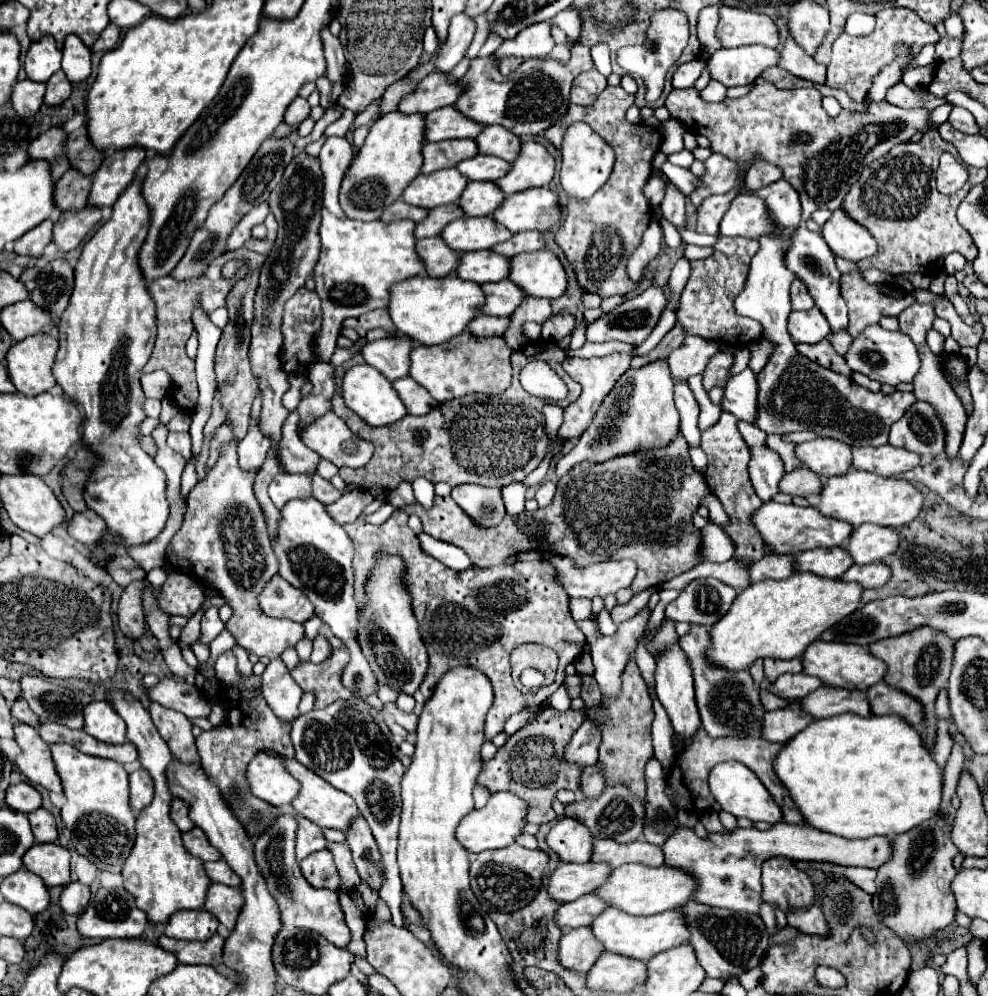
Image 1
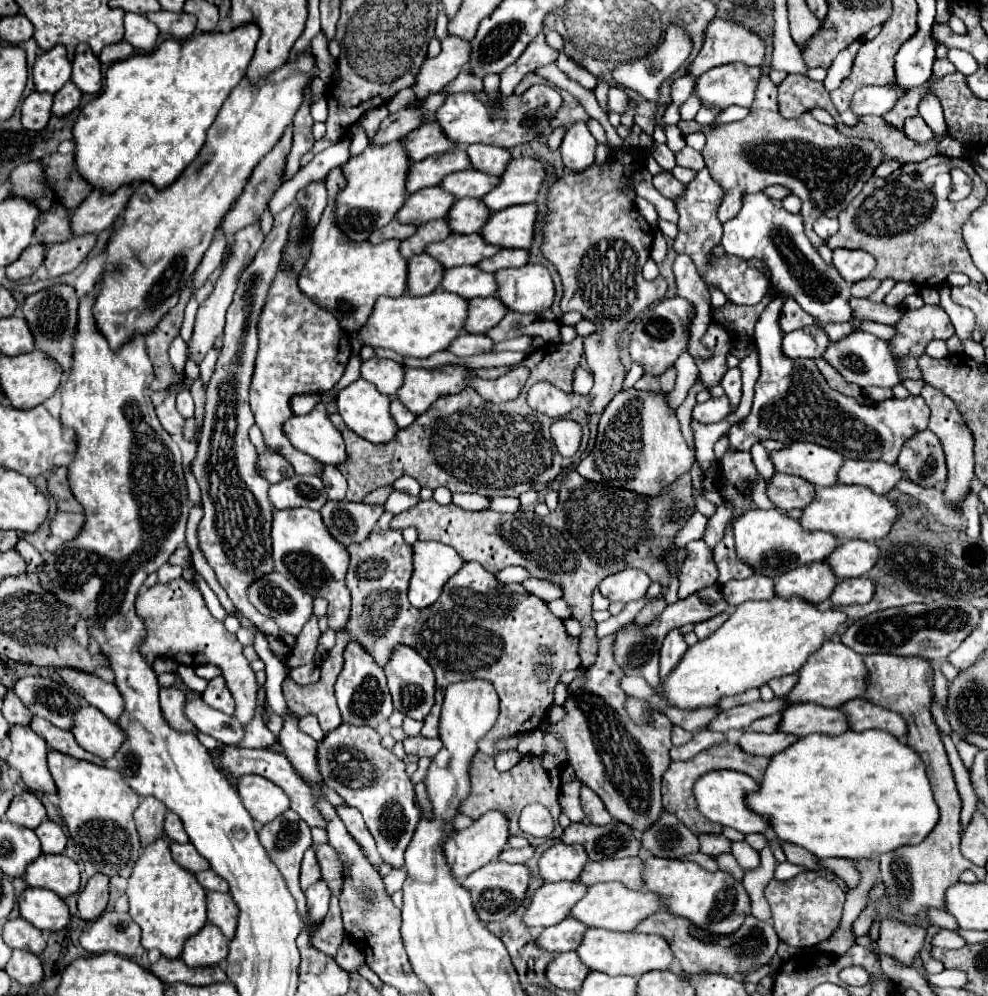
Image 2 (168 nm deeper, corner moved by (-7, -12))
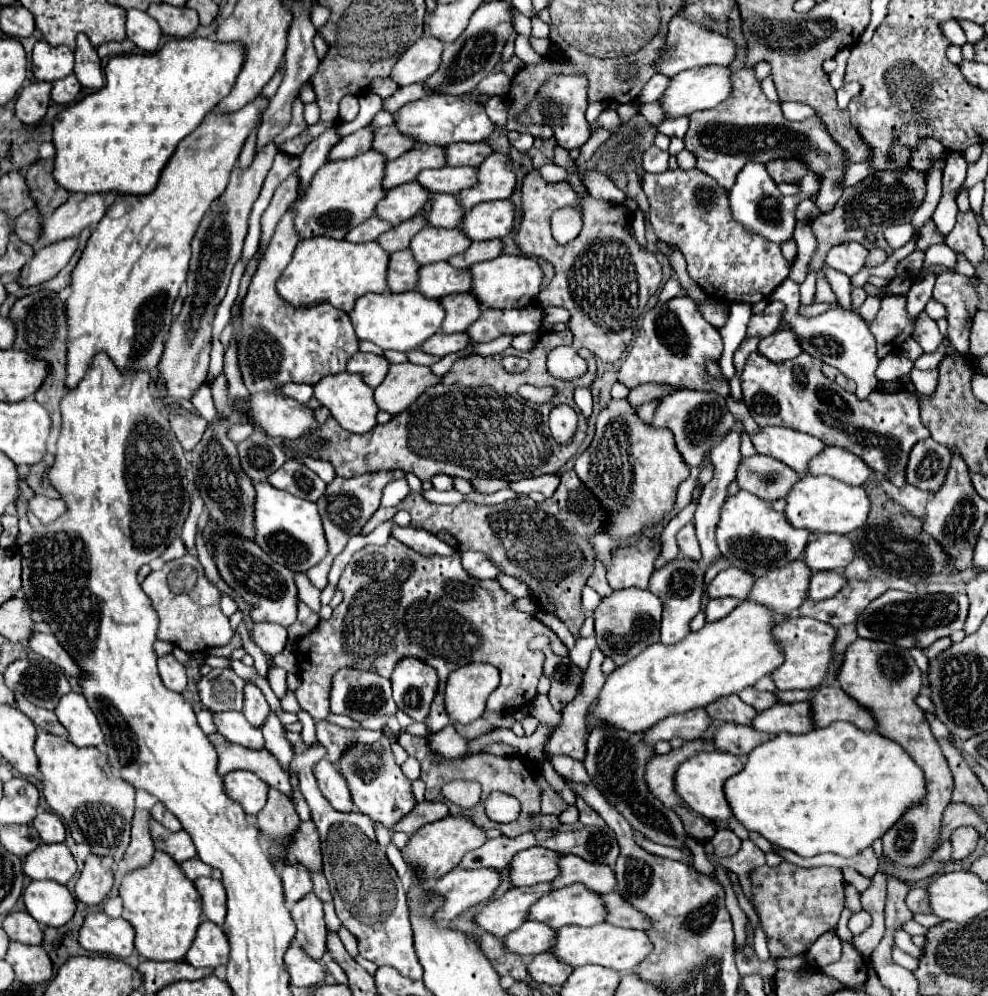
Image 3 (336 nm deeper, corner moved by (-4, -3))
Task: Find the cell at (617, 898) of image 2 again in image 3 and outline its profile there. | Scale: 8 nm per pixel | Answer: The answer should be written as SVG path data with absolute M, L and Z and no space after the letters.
M569 885L543 895L527 913L527 921L539 921L551 929L563 925L597 925L605 921L605 907L599 893L585 889L583 885Z

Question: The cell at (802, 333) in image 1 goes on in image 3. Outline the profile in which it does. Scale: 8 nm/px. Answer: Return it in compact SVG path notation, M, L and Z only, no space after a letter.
M777 331L759 341L757 351L773 363L783 363L795 359L801 353L799 341L791 331Z

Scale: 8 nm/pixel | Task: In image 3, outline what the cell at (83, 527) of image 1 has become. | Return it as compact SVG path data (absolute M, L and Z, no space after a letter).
M33 495L29 501L29 509L41 523L53 523L65 513L65 503L61 499L49 499L45 495Z

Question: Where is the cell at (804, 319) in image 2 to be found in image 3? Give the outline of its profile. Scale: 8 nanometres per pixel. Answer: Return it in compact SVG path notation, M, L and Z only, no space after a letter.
M771 301L763 313L757 313L751 317L747 325L747 337L767 337L777 331L779 321L781 321L783 305L779 301Z

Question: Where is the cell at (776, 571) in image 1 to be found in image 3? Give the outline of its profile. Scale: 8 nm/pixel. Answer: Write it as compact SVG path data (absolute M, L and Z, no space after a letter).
M729 567L725 571L719 571L715 579L707 585L707 595L709 599L719 599L719 597L735 597L735 599L745 599L751 591L753 577L737 567Z

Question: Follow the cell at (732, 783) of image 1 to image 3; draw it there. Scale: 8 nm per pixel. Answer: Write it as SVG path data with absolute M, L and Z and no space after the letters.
M699 751L697 755L683 761L675 771L675 791L677 795L699 815L707 819L729 819L731 809L723 795L723 783L727 777L739 773L743 769L743 759L723 751Z

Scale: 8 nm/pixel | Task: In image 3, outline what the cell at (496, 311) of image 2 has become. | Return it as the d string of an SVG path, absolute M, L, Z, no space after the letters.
M457 293L441 297L439 303L445 309L445 319L441 325L443 333L463 333L479 315L479 303L471 293Z

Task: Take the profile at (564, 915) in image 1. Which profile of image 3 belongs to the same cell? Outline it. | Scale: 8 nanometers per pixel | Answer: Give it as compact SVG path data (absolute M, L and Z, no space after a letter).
M525 921L503 939L503 949L521 957L533 957L549 951L553 941L555 929L547 929L547 925L539 925L537 921Z

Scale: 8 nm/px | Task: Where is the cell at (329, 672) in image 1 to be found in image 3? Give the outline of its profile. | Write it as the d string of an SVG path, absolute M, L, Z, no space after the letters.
M391 537L387 545L383 547L367 545L351 557L351 561L347 563L339 579L339 591L343 593L343 601L333 609L331 619L319 621L319 625L311 633L307 633L301 641L295 643L297 649L295 655L299 661L299 675L301 675L301 685L295 691L295 697L299 705L315 721L325 720L331 713L329 695L332 677L339 669L345 667L361 669L361 671L377 671L381 677L389 679L399 659L417 657L427 665L431 665L433 669L437 669L439 673L437 703L431 705L431 713L425 725L433 731L439 731L449 725L449 717L445 711L445 683L447 683L447 675L457 667L463 667L471 661L493 663L501 671L501 683L489 696L486 708L491 711L505 711L505 709L529 705L537 695L537 683L543 673L545 657L543 653L529 649L529 641L535 635L547 635L551 641L551 649L557 655L567 655L567 647L559 641L559 637L535 617L517 611L513 607L515 599L509 593L505 593L497 581L471 579L461 567L459 553L453 553L449 557L439 557L439 555L423 557L421 553L415 553L411 547Z

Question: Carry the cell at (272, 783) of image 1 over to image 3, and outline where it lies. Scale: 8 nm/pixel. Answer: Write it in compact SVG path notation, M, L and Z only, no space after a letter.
M231 771L223 777L223 785L229 797L239 803L249 817L255 817L265 807L269 785L261 781L255 773Z

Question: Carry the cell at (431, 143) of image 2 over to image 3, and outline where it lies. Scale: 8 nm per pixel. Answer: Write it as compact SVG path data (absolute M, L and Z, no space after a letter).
M389 125L389 127L381 127L381 129L375 129L373 131L373 141L371 141L371 149L383 153L383 157L387 161L393 161L397 159L399 155L403 155L405 151L409 151L415 143L407 137L403 137L395 125Z

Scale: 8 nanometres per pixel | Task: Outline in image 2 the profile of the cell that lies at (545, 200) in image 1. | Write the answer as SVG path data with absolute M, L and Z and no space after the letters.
M534 202L510 206L490 216L486 226L482 228L482 236L486 238L486 242L502 248L530 248L534 242L536 216L538 206Z

